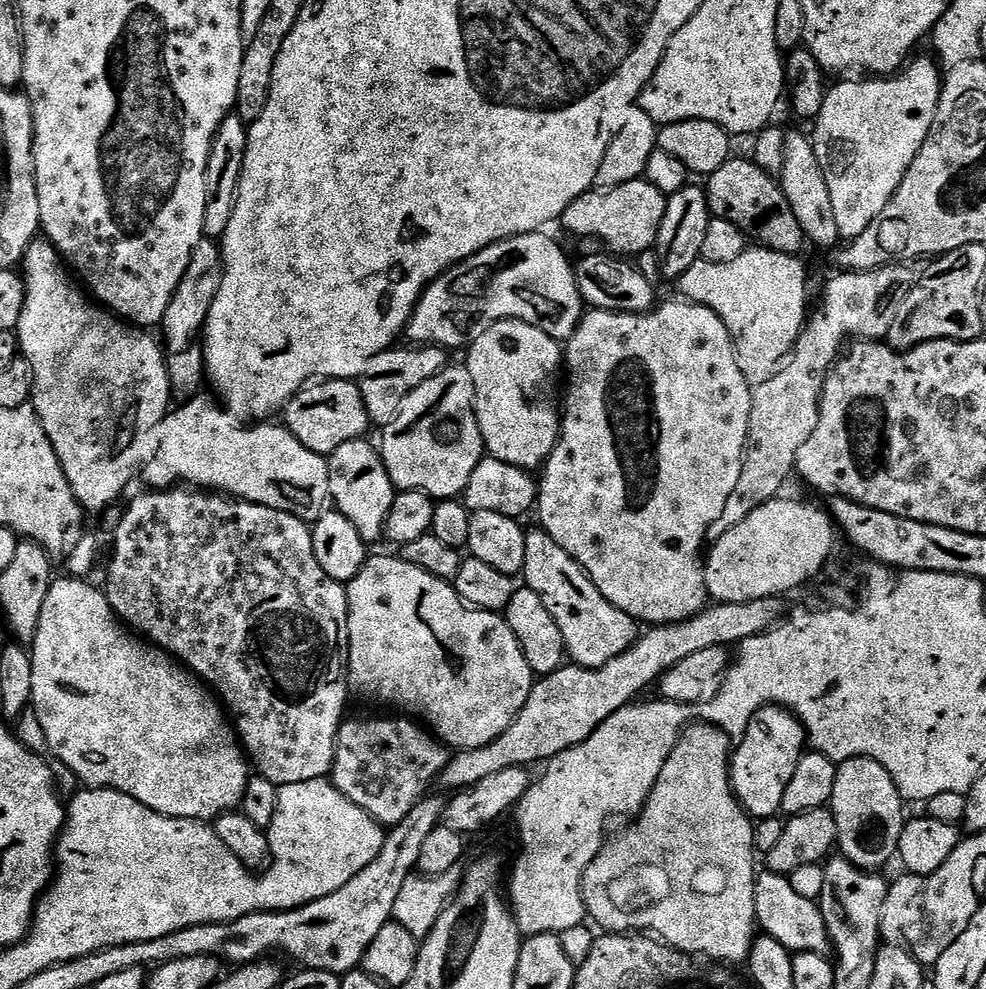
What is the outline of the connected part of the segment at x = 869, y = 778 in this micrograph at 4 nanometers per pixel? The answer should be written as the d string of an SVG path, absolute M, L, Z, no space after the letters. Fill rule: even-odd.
M865 756L843 761L836 769L834 794L830 805L830 811L836 823L839 855L849 860L854 866L865 870L880 870L883 864L888 864L891 860L895 861L900 850L902 830L906 823L904 808L906 808L906 801L900 797L900 792L894 786L890 774L886 774L882 765Z

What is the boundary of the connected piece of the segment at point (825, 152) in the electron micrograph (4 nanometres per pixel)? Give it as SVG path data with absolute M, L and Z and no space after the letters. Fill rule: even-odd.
M932 58L915 60L899 74L887 78L848 78L825 91L822 110L814 121L816 129L810 132L810 139L814 154L818 154L818 166L822 166L822 175L826 177L826 187L830 190L841 241L857 240L880 219L882 210L886 210L890 198L894 198L898 186L902 186L910 162L914 162L918 150L922 150L922 142L926 142L930 134L940 101L942 68Z

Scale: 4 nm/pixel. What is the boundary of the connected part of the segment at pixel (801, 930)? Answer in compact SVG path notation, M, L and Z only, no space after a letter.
M767 870L757 875L754 886L754 910L757 925L762 929L763 935L778 938L778 942L782 942L782 946L786 946L789 952L824 954L829 951L828 931L820 913L819 903L810 898L802 898L802 894L794 890L792 881L787 875Z

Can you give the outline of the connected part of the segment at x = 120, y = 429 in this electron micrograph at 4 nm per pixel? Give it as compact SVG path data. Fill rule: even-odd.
M46 238L33 240L24 251L24 309L18 339L23 359L32 371L30 403L42 422L42 430L46 430L46 438L50 438L50 446L54 446L74 498L85 513L92 514L110 507L123 494L132 475L137 475L145 459L148 435L159 429L173 399L161 341L157 337L156 341L151 331L137 328L95 303L88 304L89 297L76 289L77 281L72 281L64 268L65 261Z

